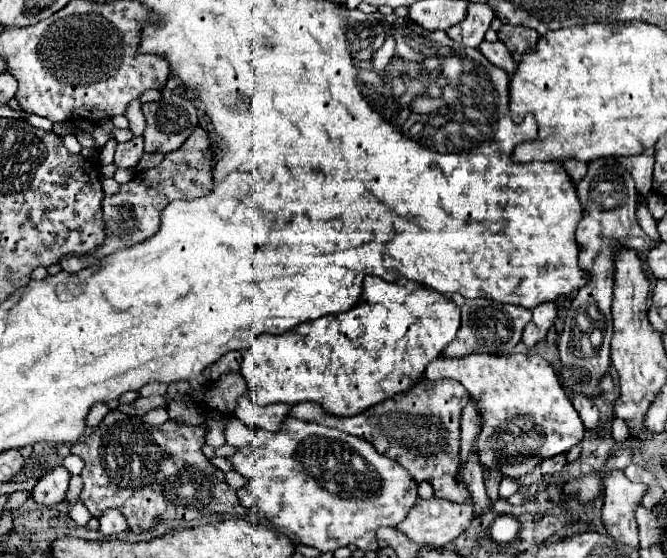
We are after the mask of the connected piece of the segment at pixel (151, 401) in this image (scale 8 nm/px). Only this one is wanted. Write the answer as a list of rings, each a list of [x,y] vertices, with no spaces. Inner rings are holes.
[[[152,395],[147,398],[138,397],[134,403],[130,405],[118,405],[118,411],[126,413],[126,415],[144,415],[146,411],[156,409],[156,407],[166,407],[166,399],[164,397],[158,397],[158,395]]]

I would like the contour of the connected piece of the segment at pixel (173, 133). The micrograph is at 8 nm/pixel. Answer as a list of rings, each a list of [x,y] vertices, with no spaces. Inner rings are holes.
[[[174,93],[142,105],[142,111],[146,115],[146,153],[172,153],[198,125],[198,109],[194,103]]]

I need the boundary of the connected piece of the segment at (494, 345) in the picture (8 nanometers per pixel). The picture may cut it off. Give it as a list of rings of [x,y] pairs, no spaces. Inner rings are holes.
[[[458,293],[452,295],[450,299],[458,307],[462,307],[462,325],[460,325],[460,331],[458,331],[456,339],[450,345],[446,345],[444,357],[462,357],[462,355],[468,355],[468,353],[506,355],[506,353],[510,353],[520,343],[522,331],[524,331],[526,323],[532,317],[530,309],[516,307],[516,305],[504,305],[504,303],[496,303],[496,301],[490,301],[490,299],[466,299],[466,297],[458,295]],[[468,301],[478,301],[478,303],[472,303],[472,305],[480,305],[482,307],[482,325],[474,323],[474,319],[472,319],[472,305]],[[466,305],[470,309],[464,309]]]

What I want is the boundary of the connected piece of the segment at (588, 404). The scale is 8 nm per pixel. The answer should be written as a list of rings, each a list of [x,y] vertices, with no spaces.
[[[574,395],[570,399],[572,399],[572,405],[578,411],[580,419],[584,421],[584,427],[588,431],[596,431],[600,427],[600,413],[598,413],[594,401],[590,401],[588,397],[582,397],[582,395]]]

